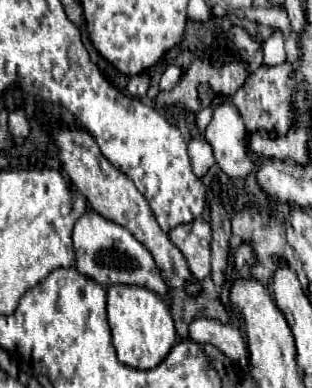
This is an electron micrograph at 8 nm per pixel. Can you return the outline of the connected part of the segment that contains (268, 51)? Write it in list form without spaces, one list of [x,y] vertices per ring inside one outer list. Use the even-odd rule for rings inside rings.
[[[273,30],[263,42],[263,66],[279,66],[285,60],[285,36],[281,30]]]

